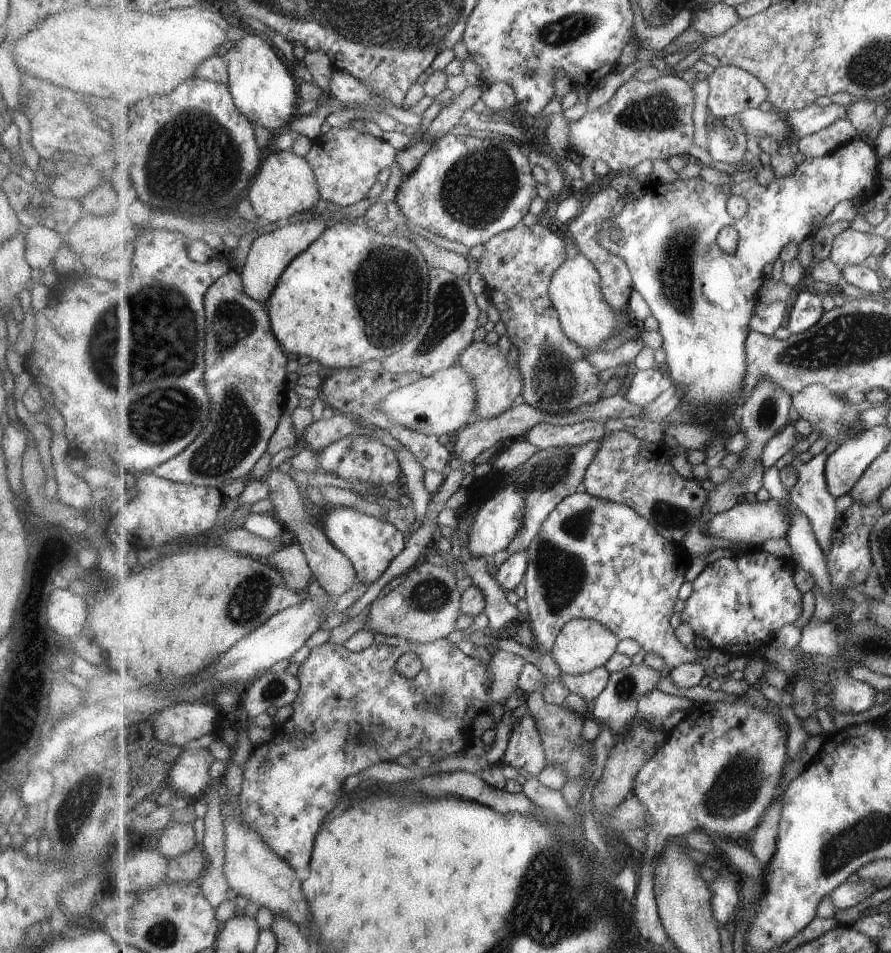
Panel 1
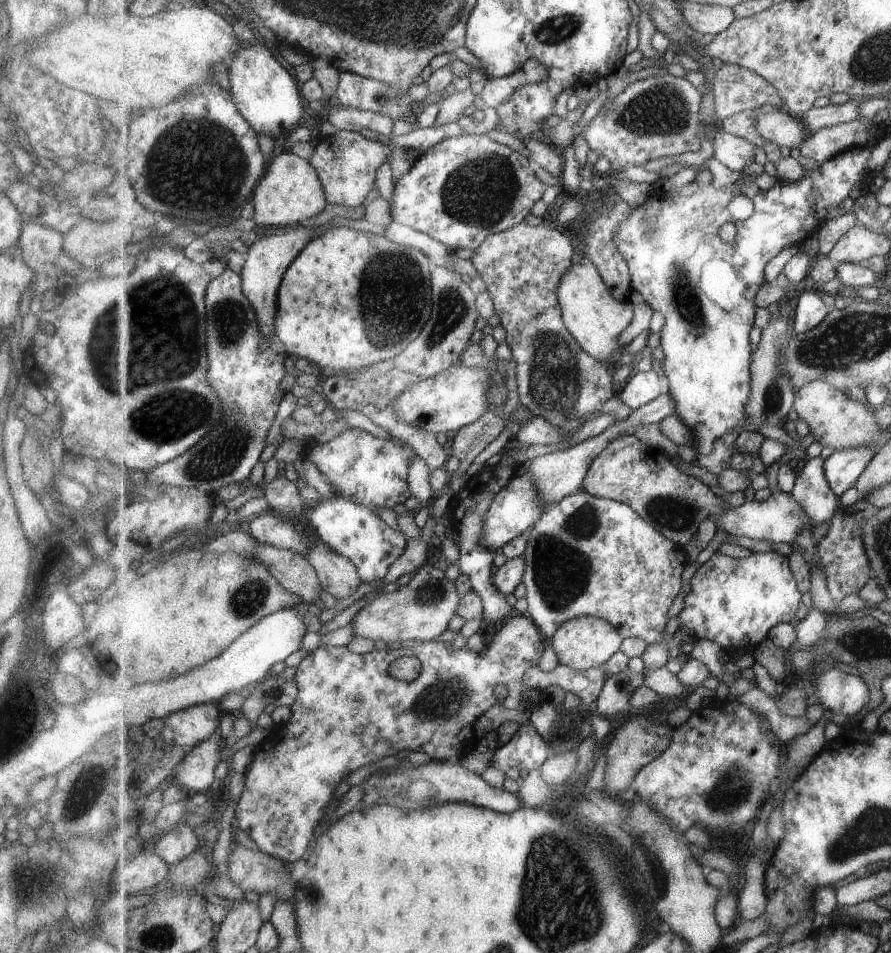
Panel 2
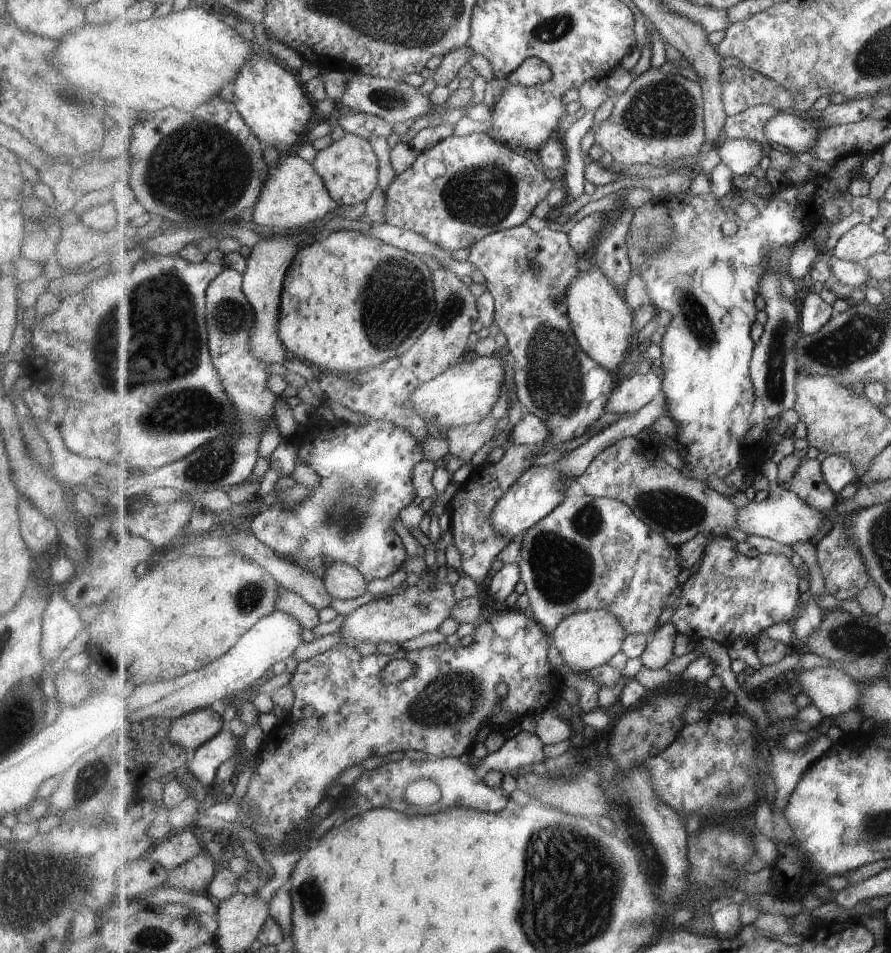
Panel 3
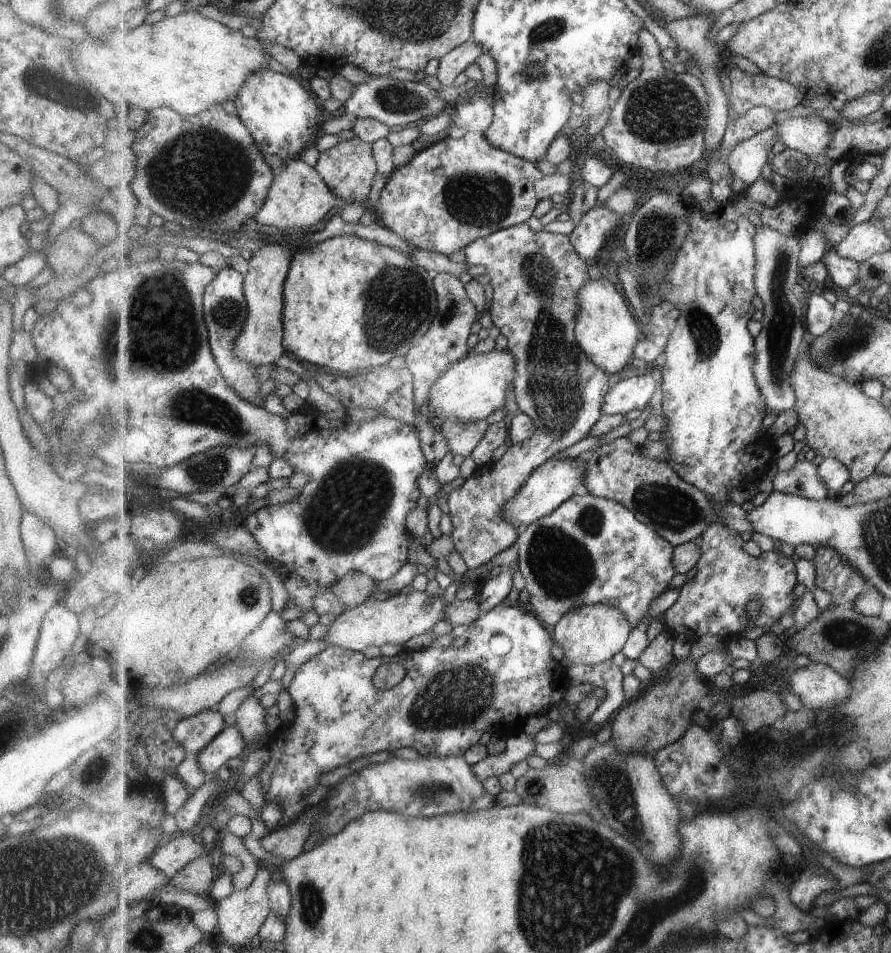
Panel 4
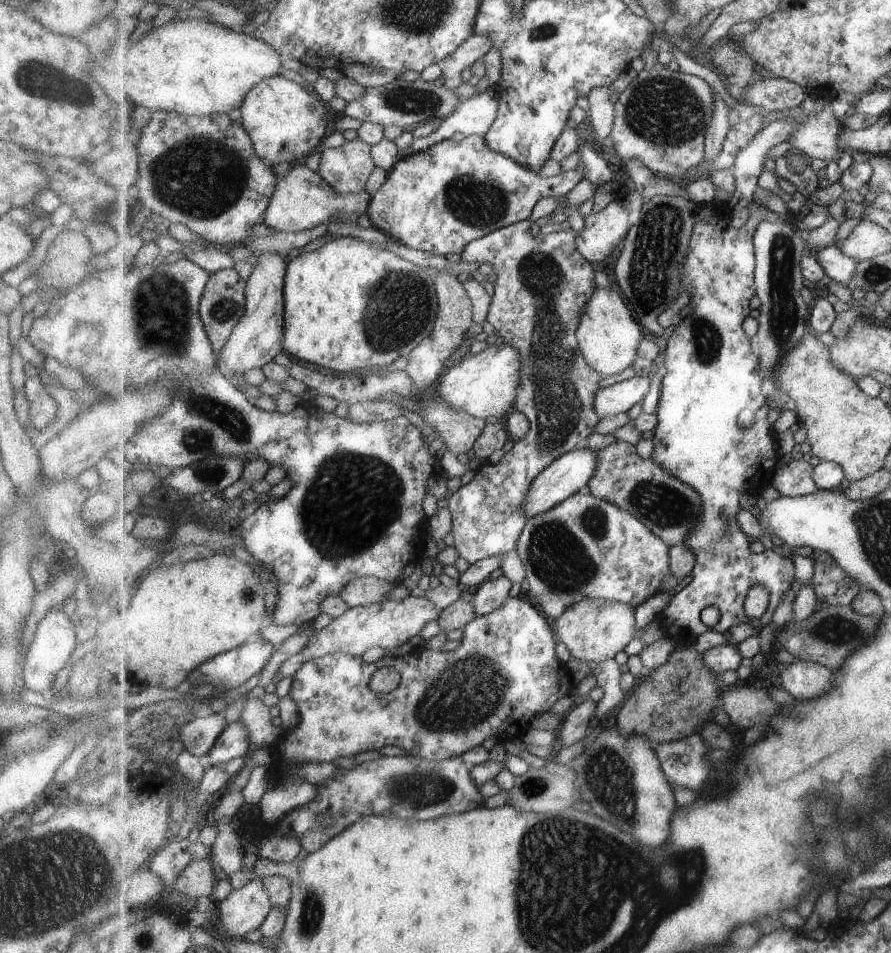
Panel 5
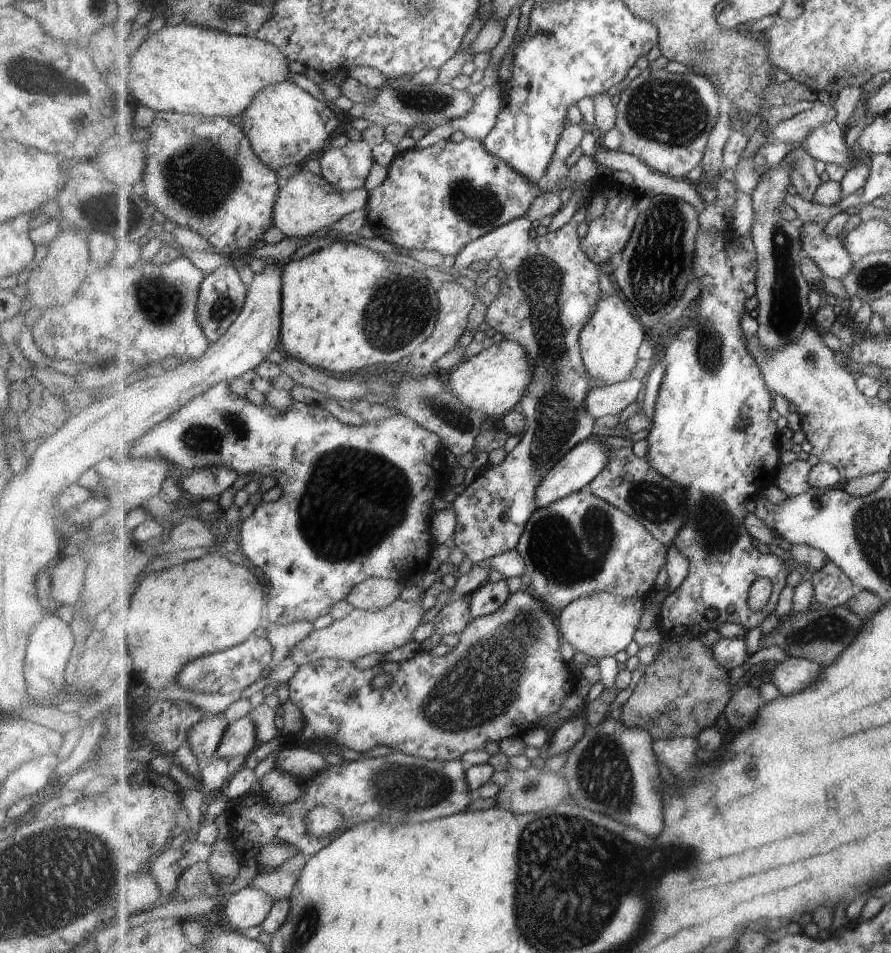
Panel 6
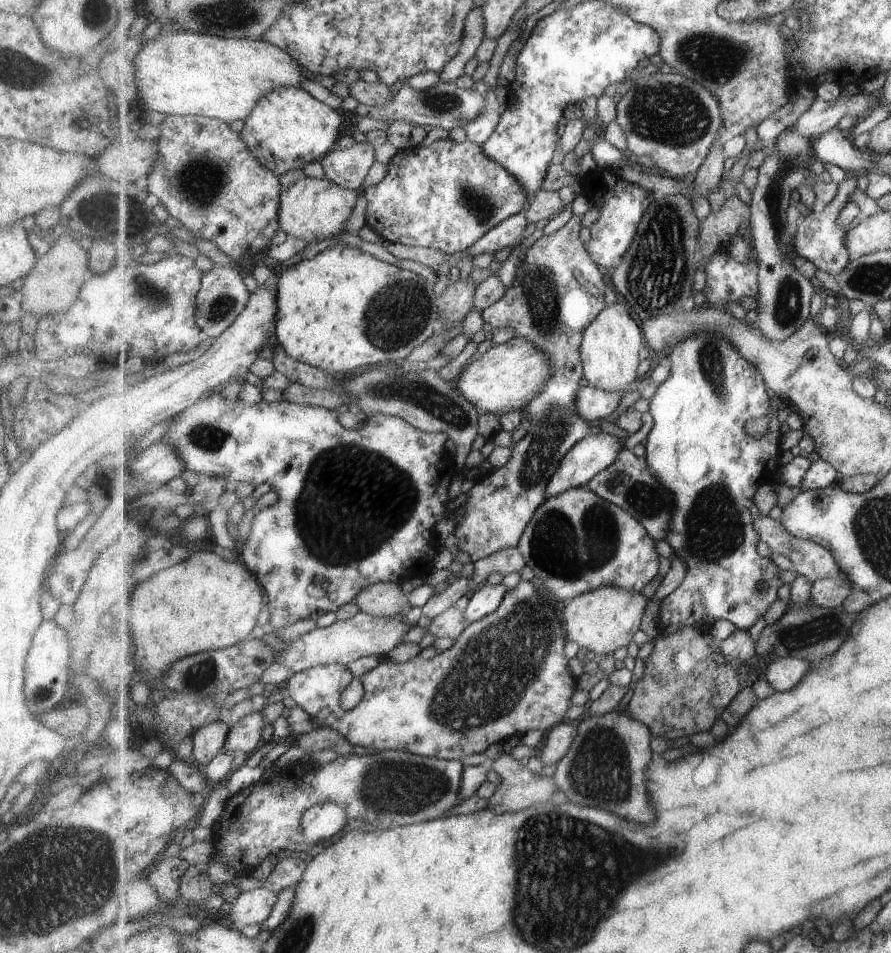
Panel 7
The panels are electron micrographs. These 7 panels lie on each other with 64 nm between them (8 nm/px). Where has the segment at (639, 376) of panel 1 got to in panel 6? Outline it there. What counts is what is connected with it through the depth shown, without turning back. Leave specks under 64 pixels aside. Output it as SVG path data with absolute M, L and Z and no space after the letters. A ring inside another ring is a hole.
M630 378L615 385L592 388L587 398L587 411L595 418L620 414L632 402L636 402L643 390L644 379Z

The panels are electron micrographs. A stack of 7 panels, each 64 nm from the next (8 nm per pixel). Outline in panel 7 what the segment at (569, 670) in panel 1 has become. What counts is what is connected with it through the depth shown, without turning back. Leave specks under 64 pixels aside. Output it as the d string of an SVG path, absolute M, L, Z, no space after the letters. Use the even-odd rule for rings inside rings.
M599 586L591 592L581 594L561 609L568 640L577 643L579 649L588 648L595 654L612 654L623 646L629 646L641 628L648 601L640 592L619 586Z

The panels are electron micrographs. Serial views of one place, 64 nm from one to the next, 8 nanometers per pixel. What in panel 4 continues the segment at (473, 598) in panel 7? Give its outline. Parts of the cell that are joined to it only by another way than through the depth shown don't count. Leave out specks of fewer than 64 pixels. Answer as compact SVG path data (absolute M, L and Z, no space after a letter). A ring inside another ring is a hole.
M510 567L487 581L479 594L476 594L483 613L493 611L507 601L515 585L514 570Z

